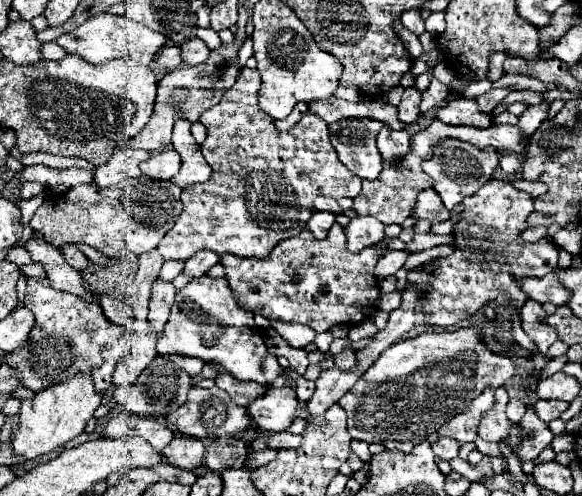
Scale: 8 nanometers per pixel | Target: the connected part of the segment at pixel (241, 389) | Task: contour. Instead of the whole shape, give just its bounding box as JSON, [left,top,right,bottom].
[210,363,266,407]

